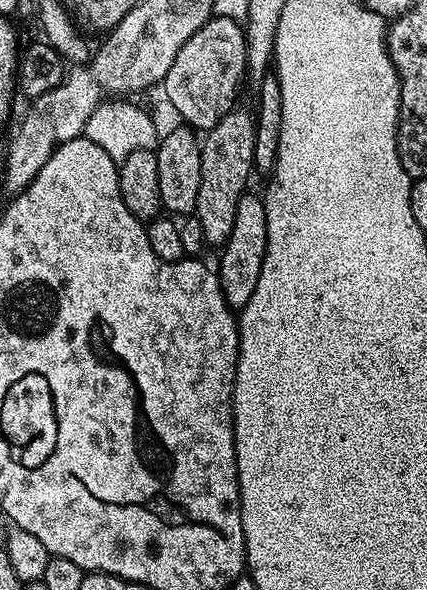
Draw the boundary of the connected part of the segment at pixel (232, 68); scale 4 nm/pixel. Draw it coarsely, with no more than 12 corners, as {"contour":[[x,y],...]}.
{"contour":[[212,16],[161,90],[186,125],[212,130],[247,73],[244,27]]}

